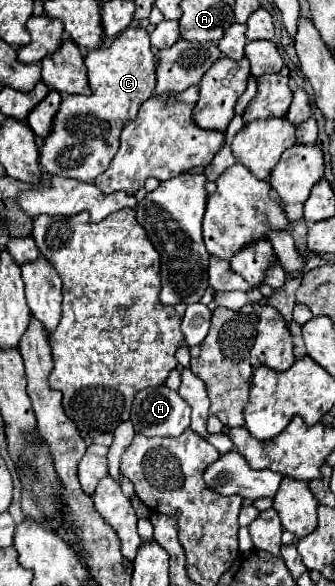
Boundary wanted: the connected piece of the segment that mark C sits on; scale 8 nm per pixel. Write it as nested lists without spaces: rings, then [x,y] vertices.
[[[127,27],[109,47],[91,49],[85,65],[93,93],[63,97],[51,131],[43,137],[39,163],[49,175],[93,183],[117,155],[119,133],[125,123],[137,115],[139,107],[155,91],[155,55],[151,53],[149,33],[143,27]]]

